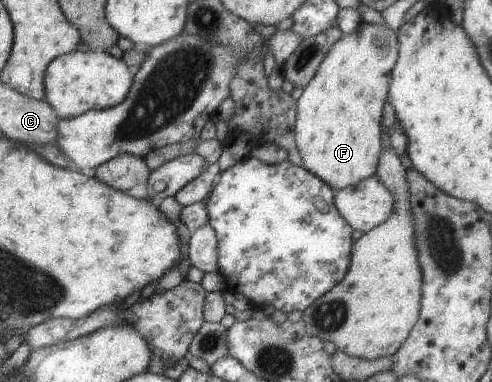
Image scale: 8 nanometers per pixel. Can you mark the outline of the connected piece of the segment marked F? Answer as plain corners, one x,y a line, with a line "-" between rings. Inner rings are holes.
360,22
350,32
336,41
312,78
296,92
295,145
302,168
309,170
332,190
355,185
376,172
378,159
383,152
380,120
391,81
391,70
398,58
397,34
386,24

